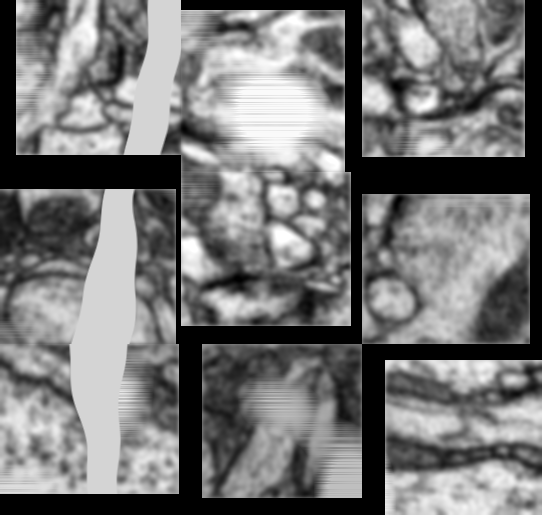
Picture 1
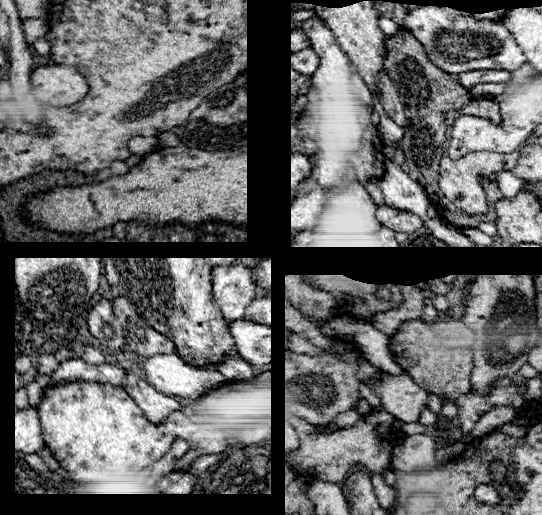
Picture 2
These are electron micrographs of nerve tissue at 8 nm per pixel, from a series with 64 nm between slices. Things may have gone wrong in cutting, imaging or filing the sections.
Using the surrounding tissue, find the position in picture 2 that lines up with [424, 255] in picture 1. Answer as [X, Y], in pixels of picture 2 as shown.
[91, 48]

